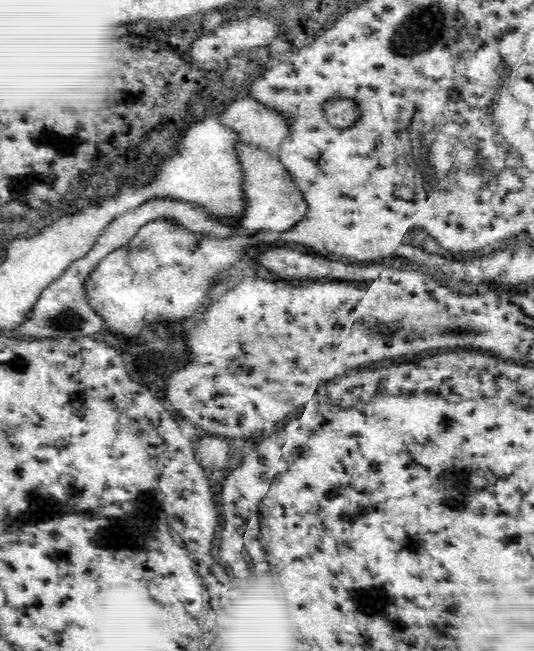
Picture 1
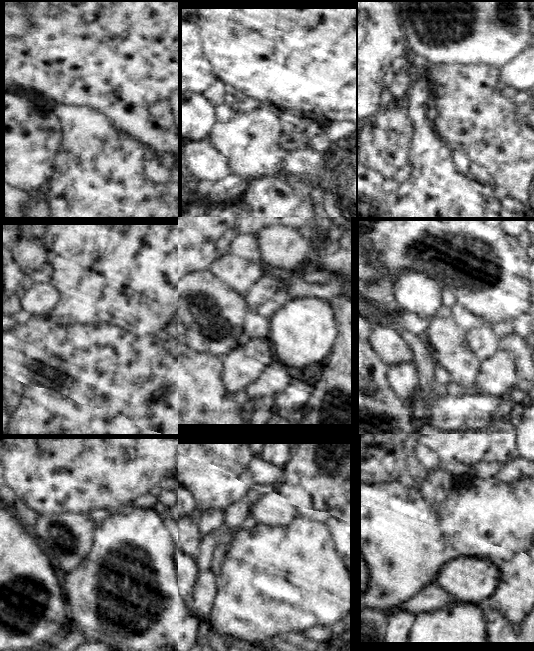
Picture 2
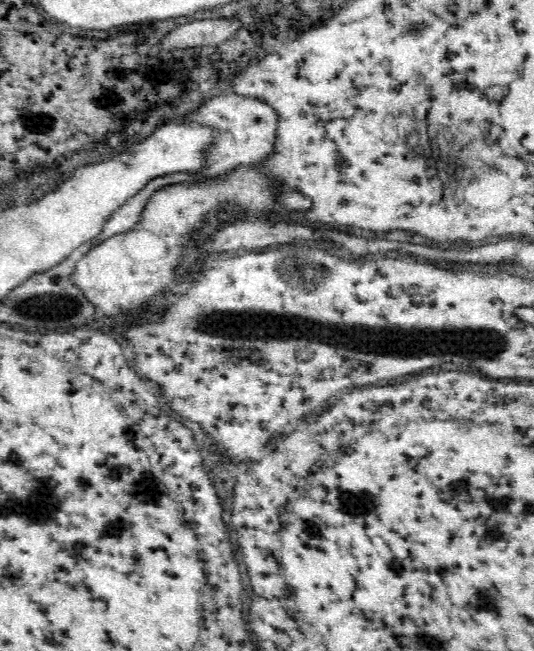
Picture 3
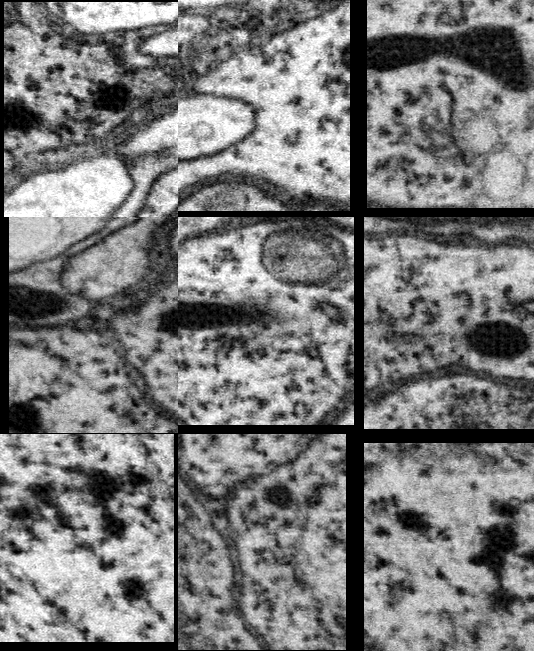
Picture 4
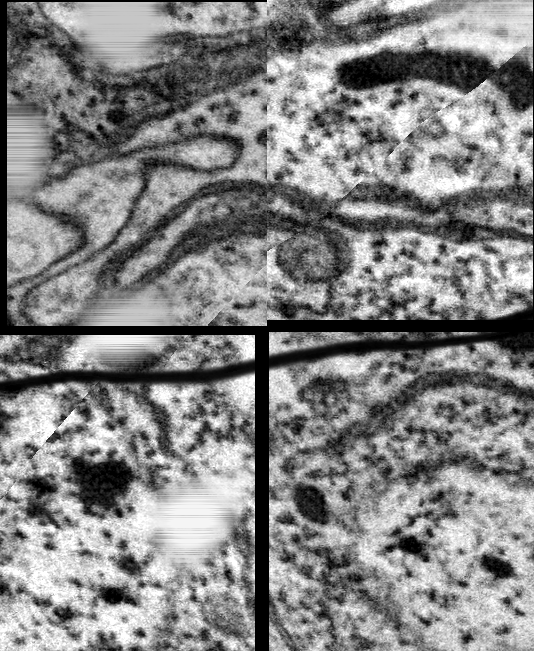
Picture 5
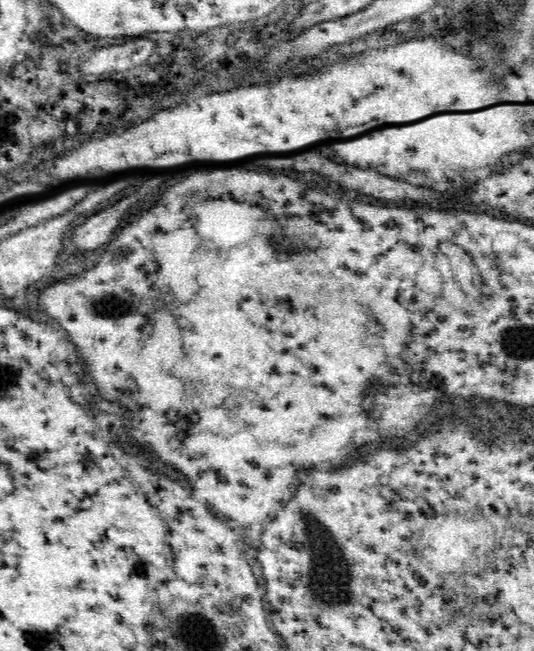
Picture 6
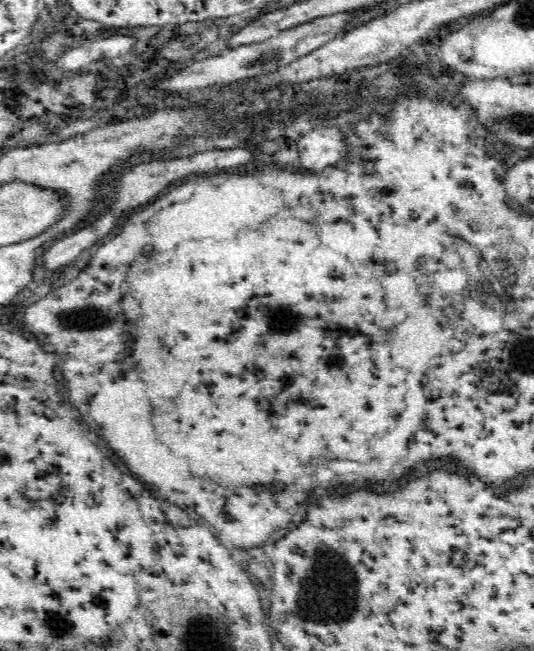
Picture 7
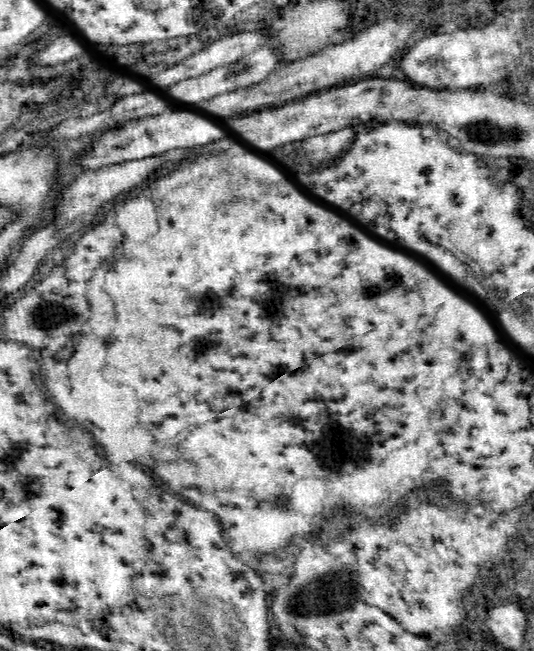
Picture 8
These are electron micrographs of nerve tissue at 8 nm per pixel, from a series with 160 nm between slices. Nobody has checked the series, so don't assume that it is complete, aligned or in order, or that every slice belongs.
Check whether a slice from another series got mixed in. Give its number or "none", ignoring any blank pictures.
2

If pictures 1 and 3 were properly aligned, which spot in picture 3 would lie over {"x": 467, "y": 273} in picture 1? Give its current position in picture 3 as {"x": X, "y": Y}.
{"x": 461, "y": 285}

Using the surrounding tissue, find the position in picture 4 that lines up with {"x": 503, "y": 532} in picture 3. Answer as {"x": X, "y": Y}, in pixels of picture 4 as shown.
{"x": 510, "y": 541}

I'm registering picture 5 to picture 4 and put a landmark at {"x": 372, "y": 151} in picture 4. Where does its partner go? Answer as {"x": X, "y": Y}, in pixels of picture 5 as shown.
{"x": 353, "y": 176}

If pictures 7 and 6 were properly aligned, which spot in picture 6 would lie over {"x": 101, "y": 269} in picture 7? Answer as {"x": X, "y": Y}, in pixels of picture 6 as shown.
{"x": 97, "y": 253}

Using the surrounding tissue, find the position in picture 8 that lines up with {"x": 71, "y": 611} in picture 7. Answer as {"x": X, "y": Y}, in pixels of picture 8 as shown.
{"x": 83, "y": 604}

